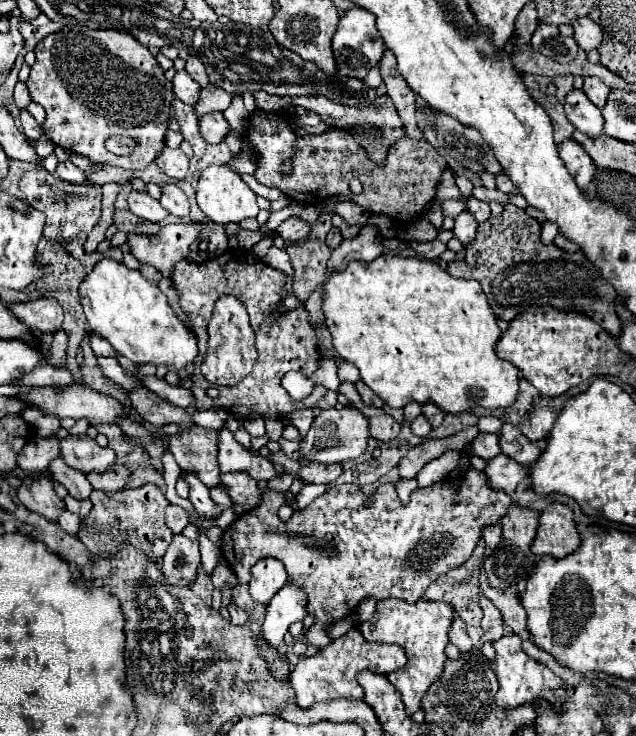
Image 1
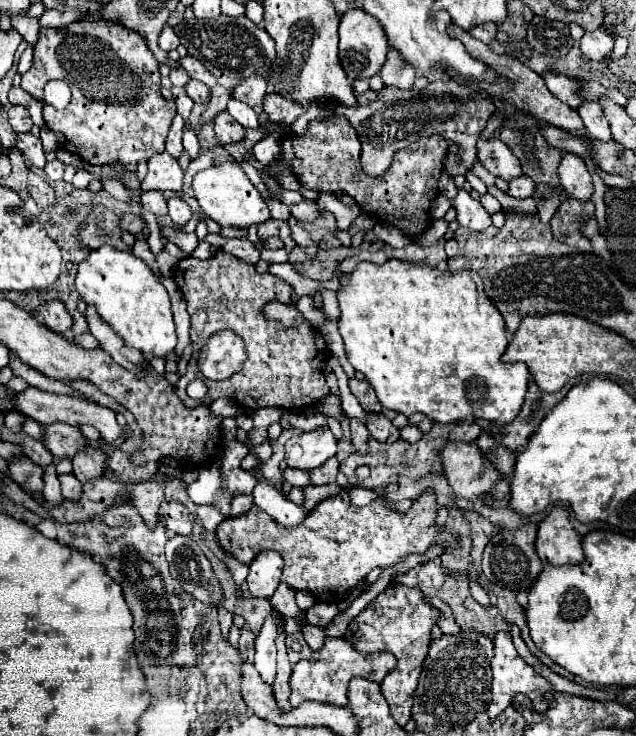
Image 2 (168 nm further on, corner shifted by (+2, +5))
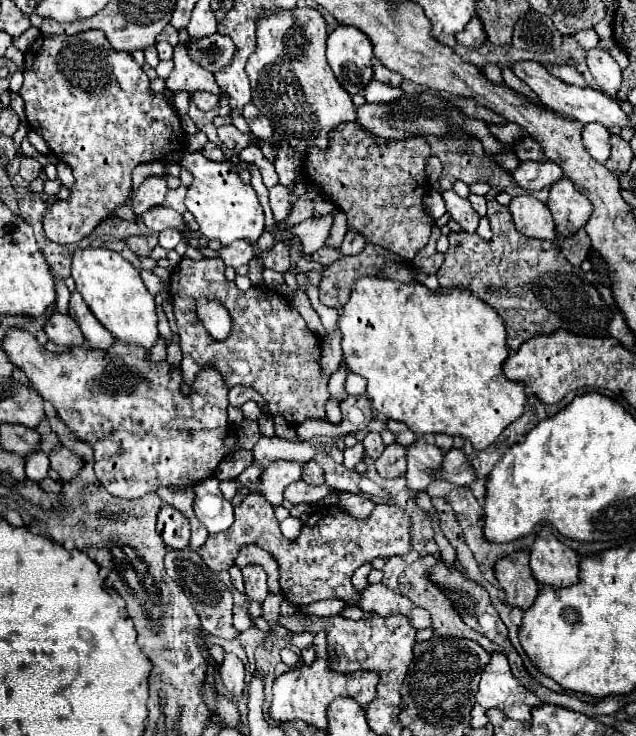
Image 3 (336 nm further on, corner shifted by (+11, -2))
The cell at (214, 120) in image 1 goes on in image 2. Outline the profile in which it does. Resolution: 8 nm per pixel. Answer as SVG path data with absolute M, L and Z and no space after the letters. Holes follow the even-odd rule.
M222 111L222 113L218 113L218 117L214 121L214 131L216 131L218 143L226 145L226 143L238 143L242 141L246 130L232 119L232 115L228 111Z

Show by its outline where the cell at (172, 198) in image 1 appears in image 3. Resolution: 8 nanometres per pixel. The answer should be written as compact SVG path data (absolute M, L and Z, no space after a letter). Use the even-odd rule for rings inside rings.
M163 230L161 234L159 234L159 244L165 248L165 250L169 250L169 248L175 248L179 242L183 240L183 234L179 232L179 230Z

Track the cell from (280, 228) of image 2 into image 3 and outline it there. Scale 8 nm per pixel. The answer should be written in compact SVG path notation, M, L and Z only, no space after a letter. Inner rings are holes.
M237 240L237 242L233 242L233 244L229 244L229 246L223 246L223 248L219 250L221 260L223 260L227 266L231 266L231 268L239 268L239 266L243 266L243 264L249 264L249 260L251 260L255 254L257 254L257 248L255 248L255 244L251 244L249 240Z

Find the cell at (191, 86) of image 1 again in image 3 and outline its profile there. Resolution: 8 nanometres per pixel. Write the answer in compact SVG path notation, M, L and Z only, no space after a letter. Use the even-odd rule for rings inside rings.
M193 92L191 94L191 102L199 108L199 110L211 110L217 102L219 102L219 96L213 96L209 92Z

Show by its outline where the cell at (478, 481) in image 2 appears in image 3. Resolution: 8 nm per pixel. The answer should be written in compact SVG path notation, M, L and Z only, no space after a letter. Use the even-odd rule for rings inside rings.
M417 438L415 444L407 446L407 484L413 490L427 490L441 472L445 452L425 438Z

